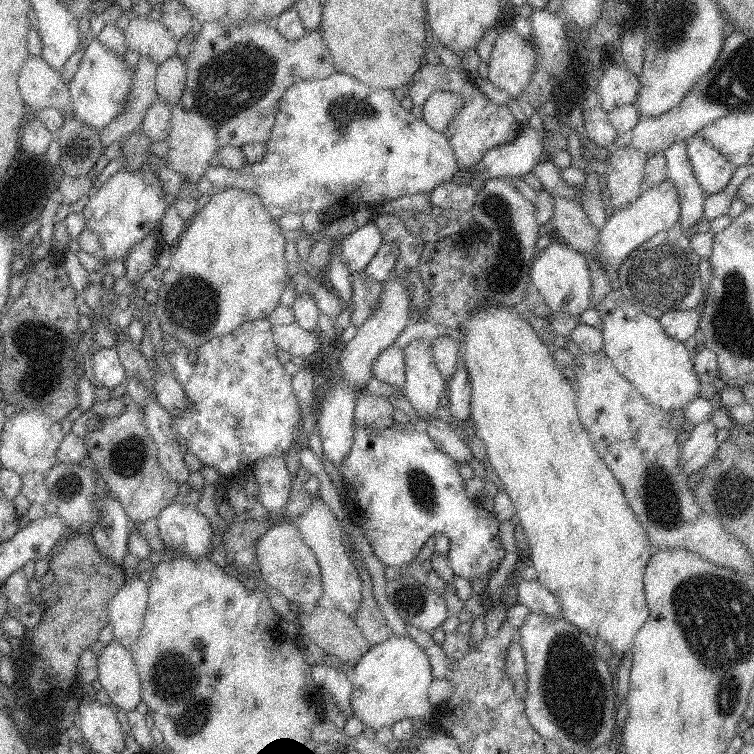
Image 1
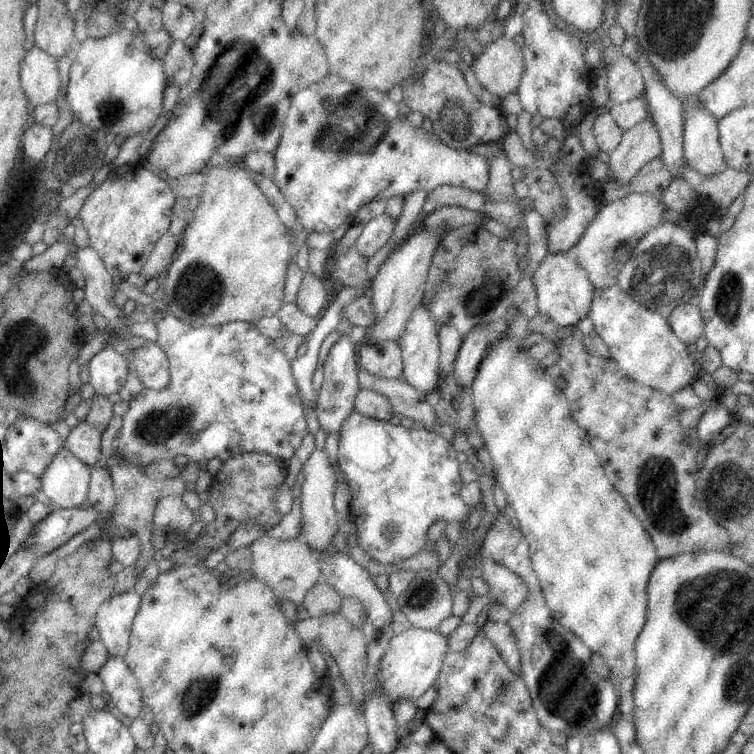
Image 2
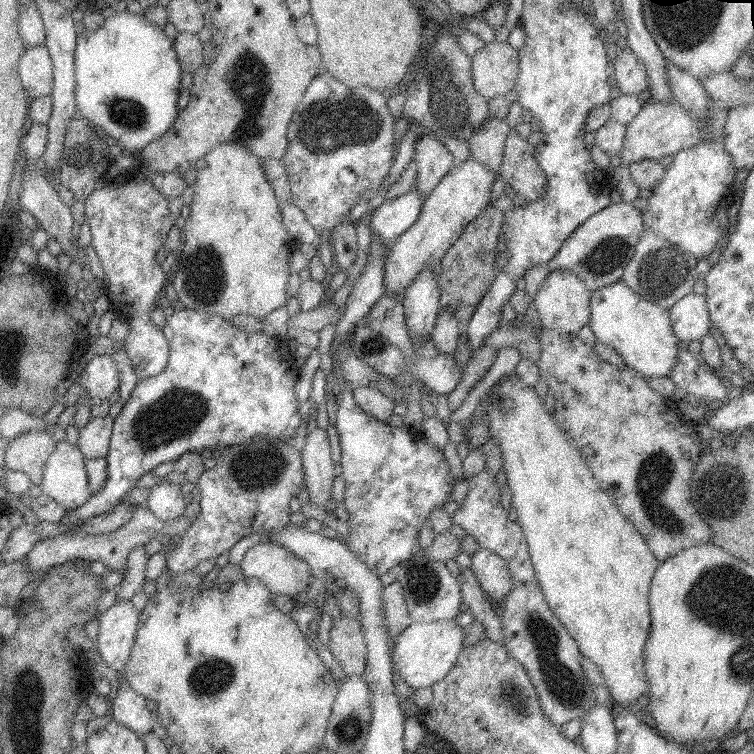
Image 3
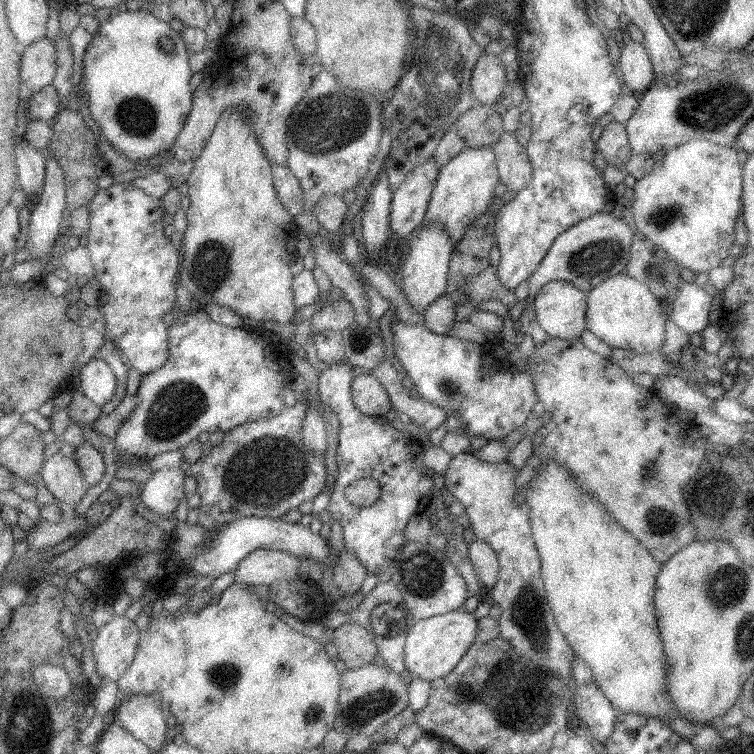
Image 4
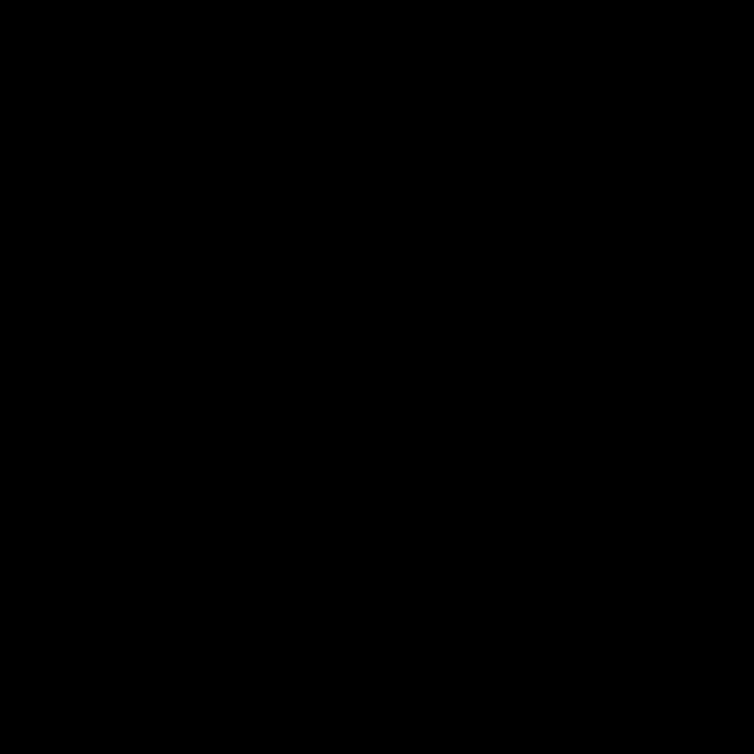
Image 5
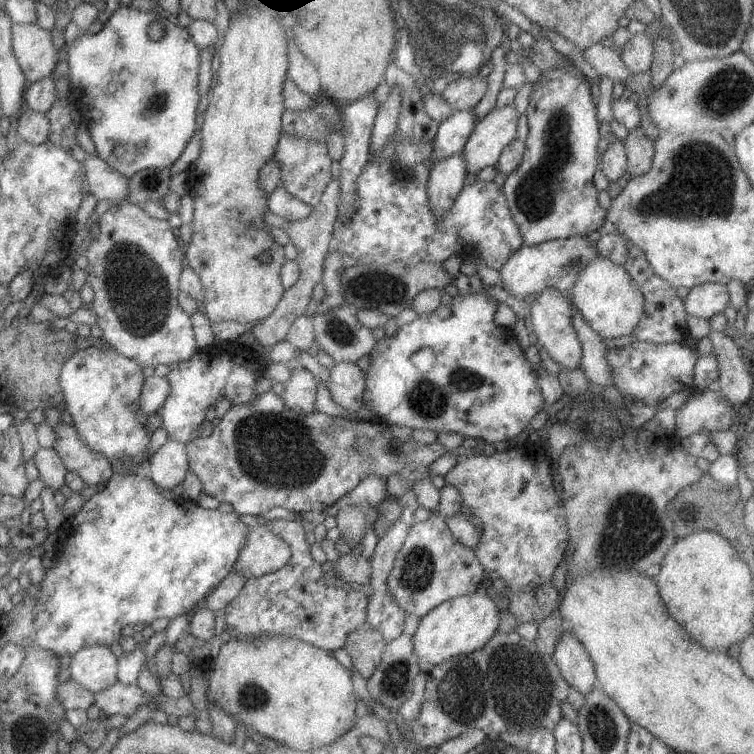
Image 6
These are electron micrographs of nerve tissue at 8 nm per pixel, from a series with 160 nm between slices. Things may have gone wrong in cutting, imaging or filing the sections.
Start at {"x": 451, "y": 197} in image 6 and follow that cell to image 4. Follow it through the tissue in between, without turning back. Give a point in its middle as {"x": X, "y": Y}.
{"x": 424, "y": 278}

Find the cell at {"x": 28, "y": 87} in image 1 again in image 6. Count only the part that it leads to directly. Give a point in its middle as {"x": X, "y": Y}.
{"x": 32, "y": 45}

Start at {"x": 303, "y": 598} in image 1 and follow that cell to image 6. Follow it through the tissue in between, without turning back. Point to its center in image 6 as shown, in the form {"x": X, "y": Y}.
{"x": 263, "y": 551}

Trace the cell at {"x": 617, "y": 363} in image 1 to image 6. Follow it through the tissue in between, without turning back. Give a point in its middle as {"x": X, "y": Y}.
{"x": 609, "y": 301}

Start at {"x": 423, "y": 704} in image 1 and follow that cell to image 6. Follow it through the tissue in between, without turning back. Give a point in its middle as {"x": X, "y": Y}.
{"x": 458, "y": 626}

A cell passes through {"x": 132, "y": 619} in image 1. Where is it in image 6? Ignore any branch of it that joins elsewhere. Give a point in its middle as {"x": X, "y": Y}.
{"x": 94, "y": 668}

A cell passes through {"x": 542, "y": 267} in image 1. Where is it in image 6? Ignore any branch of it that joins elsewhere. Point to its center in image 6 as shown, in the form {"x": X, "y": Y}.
{"x": 551, "y": 318}

